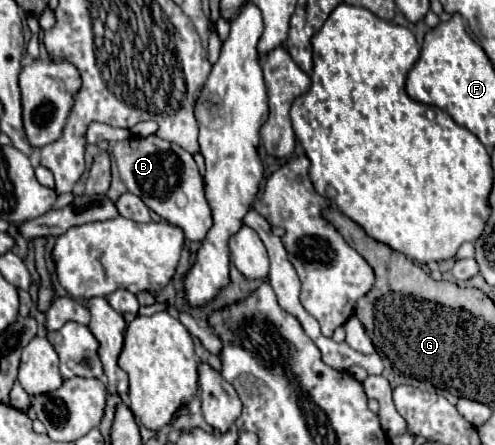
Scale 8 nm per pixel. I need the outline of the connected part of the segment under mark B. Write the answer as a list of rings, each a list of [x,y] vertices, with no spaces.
[[[149,135],[149,137],[129,137],[125,141],[117,141],[113,147],[113,155],[117,159],[119,177],[129,193],[143,199],[143,203],[151,211],[167,219],[171,225],[181,227],[189,241],[205,239],[207,231],[213,225],[213,217],[205,201],[203,177],[191,153],[187,153],[183,147],[175,143],[159,139],[157,135]]]

